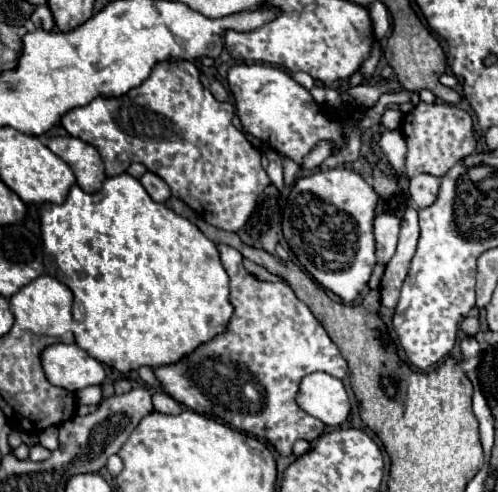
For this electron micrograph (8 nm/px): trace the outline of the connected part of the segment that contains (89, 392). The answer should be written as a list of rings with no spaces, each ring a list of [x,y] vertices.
[[[89,386],[89,388],[79,390],[75,396],[77,396],[79,404],[99,404],[101,402],[101,388],[99,386]]]

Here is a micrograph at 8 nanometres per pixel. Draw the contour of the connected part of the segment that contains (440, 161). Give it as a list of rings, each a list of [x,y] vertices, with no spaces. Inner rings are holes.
[[[419,102],[413,112],[405,114],[401,124],[401,134],[407,142],[407,176],[413,178],[417,174],[431,174],[431,176],[445,176],[453,164],[469,156],[475,146],[475,134],[473,134],[473,118],[469,112],[437,102],[437,104],[425,104]]]

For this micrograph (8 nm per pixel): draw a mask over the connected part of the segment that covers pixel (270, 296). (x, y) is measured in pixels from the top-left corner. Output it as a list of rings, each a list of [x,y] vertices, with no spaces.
[[[217,244],[217,250],[221,264],[231,278],[229,302],[233,306],[233,316],[221,334],[213,336],[209,342],[199,344],[179,362],[153,368],[155,378],[159,380],[163,392],[185,408],[205,416],[221,418],[231,428],[253,434],[259,440],[271,444],[281,456],[291,456],[295,440],[303,438],[307,442],[313,442],[325,432],[325,424],[321,420],[309,416],[297,406],[295,396],[299,390],[299,382],[303,380],[303,376],[317,370],[323,370],[335,378],[343,378],[347,374],[347,362],[343,360],[341,352],[337,350],[325,328],[313,316],[313,312],[295,296],[295,292],[285,282],[257,280],[245,270],[241,252],[227,244]]]

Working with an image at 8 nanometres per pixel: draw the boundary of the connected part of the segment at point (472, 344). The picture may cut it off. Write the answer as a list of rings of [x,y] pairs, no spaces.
[[[471,336],[463,338],[463,340],[461,340],[461,344],[459,344],[459,348],[461,348],[461,358],[463,358],[463,360],[476,358],[482,352],[480,345],[477,344],[477,340],[475,340],[475,338],[471,338]]]

